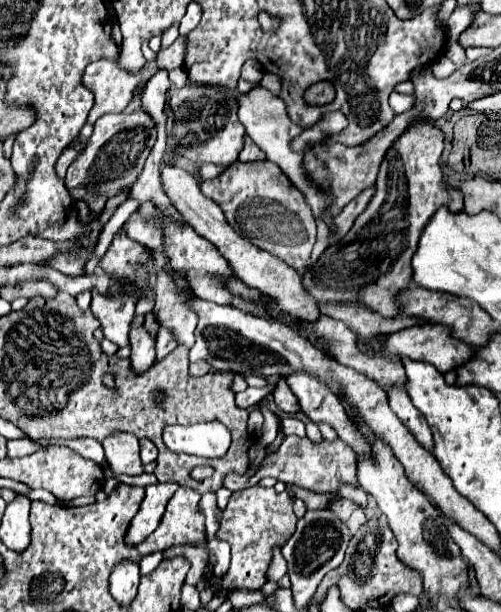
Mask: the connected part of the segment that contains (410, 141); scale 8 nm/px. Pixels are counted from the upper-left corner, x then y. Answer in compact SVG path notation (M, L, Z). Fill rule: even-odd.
M416 123L412 131L406 131L392 145L382 161L372 203L356 219L354 227L342 239L334 241L318 263L306 271L304 287L312 299L318 303L362 301L384 317L400 315L396 297L412 281L410 261L424 225L440 207L448 207L452 213L464 209L460 191L444 187L446 177L440 169L442 141L444 135L434 123L432 127L428 127L428 123Z

